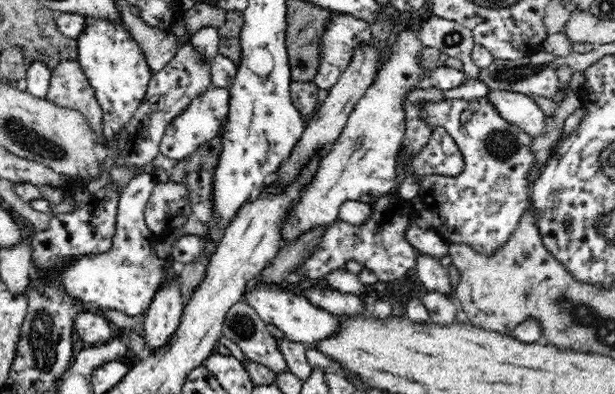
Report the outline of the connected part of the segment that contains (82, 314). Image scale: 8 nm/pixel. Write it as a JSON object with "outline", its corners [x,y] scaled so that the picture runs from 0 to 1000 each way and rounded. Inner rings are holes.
{"outline":[[[150,787],[130,789],[120,815],[120,838],[137,873],[145,878],[167,876],[182,858],[179,815],[163,794]]]}

